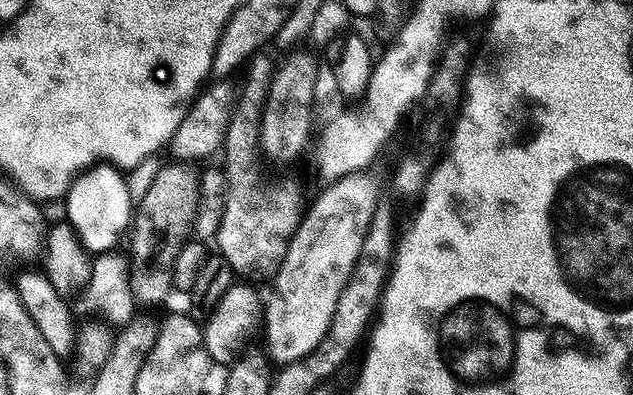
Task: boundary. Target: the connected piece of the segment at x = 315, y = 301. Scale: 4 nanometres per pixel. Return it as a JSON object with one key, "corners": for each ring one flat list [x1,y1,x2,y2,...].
{"corners":[[372,171,352,172,349,176,341,176,338,180,326,183,326,188,317,196,313,205,308,205,301,219,297,233,289,244,285,260,272,281,273,297,268,297,263,308,263,336,269,339,269,352,284,366,302,360,327,334,327,326,331,326,331,318,335,314,335,302,339,302,339,294,343,294,343,286,347,286,347,278,351,278,351,270,359,258,359,250,363,250,363,238,371,226,371,218,377,205,382,203,381,188,372,176]]}

